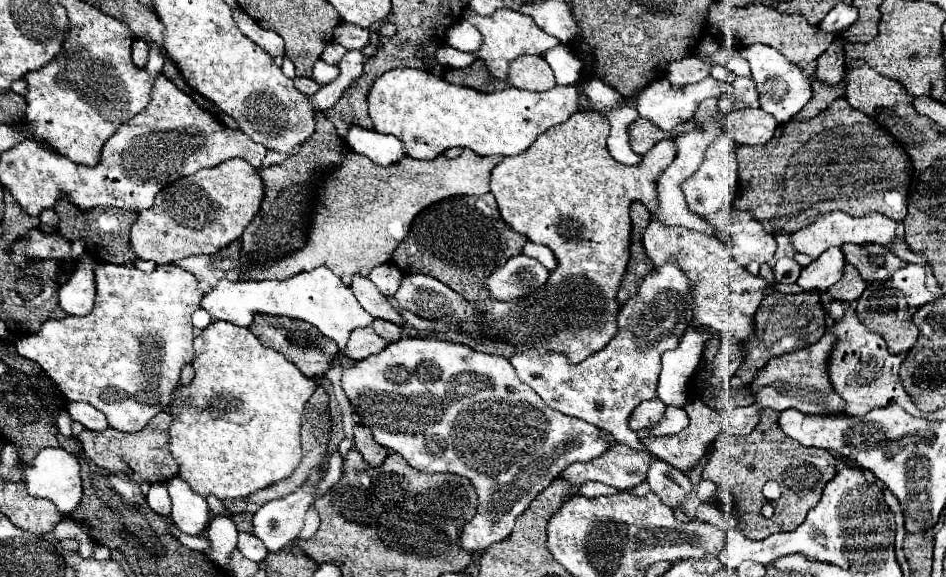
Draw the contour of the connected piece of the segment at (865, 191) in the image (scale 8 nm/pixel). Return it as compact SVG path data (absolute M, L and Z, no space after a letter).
M843 97L809 121L791 121L787 125L779 125L771 141L765 145L739 145L737 165L739 181L743 181L745 187L735 199L735 207L747 207L771 235L791 235L803 227L809 227L817 217L831 211L843 211L855 217L883 213L893 221L903 221L907 215L907 193L914 173L909 155L891 133L883 131L883 127L869 115L853 109Z

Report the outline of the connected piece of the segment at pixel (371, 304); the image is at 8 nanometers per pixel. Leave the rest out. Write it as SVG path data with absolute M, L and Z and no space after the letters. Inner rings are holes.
M353 275L353 283L351 283L351 291L355 293L357 301L361 303L361 307L377 317L377 319L385 319L385 321L391 321L399 327L409 327L403 317L391 307L391 303L387 301L387 297L367 279L367 277L361 277L361 275Z

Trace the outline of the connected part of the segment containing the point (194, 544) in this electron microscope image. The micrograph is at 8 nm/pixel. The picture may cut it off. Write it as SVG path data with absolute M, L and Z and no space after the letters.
M185 533L185 539L181 539L181 543L183 543L185 547L195 549L195 551L205 551L205 549L207 549L207 539L205 539L205 537L191 537L191 535Z

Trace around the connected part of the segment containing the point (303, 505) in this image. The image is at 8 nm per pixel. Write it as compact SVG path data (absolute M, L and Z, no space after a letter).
M313 469L313 471L309 473L307 481L305 481L297 491L293 491L291 495L281 497L281 499L267 501L267 503L253 515L253 535L257 535L257 537L265 543L265 547L267 547L269 551L275 553L275 551L279 551L279 549L291 545L291 543L297 539L299 531L303 529L305 513L307 513L309 505L313 503L315 495L317 495L317 485L319 485L321 479L323 479L323 471L321 471L321 469Z

